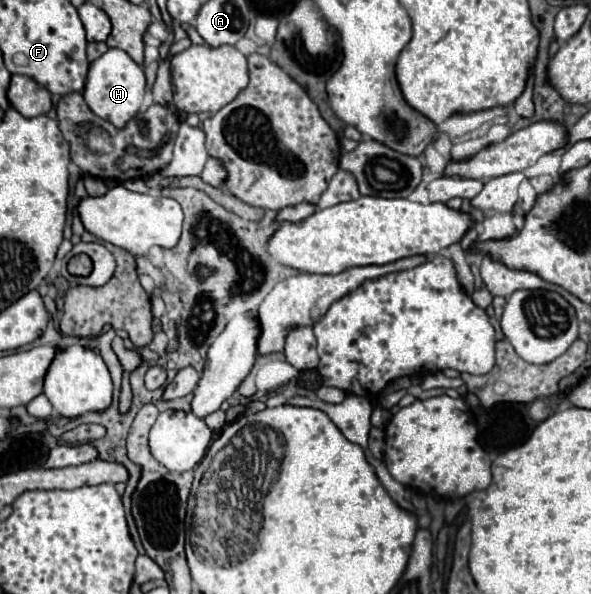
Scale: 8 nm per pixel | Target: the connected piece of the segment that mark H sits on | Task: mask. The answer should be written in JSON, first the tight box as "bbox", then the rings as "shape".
{"bbox":[83,49,145,127],"shape":[[[109,49],[97,61],[91,63],[87,83],[83,89],[83,97],[89,109],[101,117],[109,119],[115,127],[125,127],[139,111],[139,105],[145,95],[145,75],[143,69],[121,49]]]}

